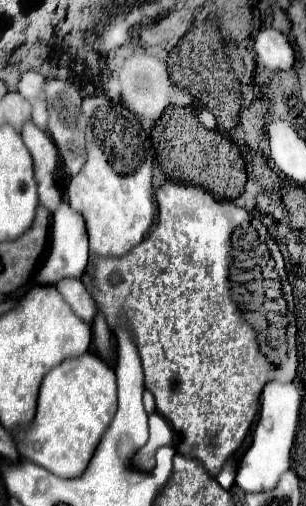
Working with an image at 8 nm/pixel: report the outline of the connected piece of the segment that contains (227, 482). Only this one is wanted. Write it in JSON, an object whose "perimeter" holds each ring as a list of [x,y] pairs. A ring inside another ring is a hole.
{"perimeter":[[[230,458],[230,460],[224,464],[222,472],[216,476],[216,480],[218,480],[218,484],[220,484],[222,488],[230,490],[230,486],[234,484],[234,476],[236,476],[236,460]]]}

